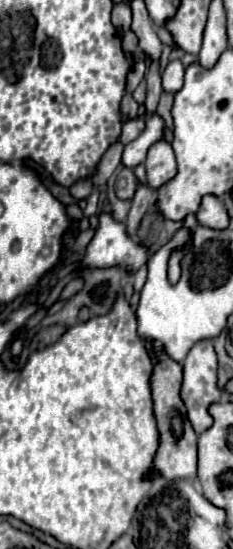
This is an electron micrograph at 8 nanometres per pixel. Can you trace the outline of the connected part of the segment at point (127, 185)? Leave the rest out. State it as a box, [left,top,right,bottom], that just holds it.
[115,169,137,199]

